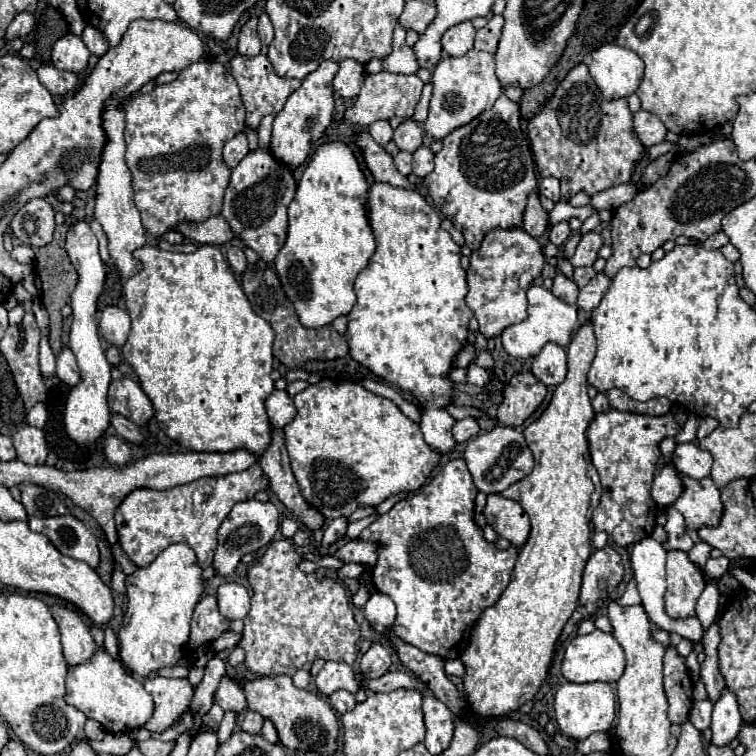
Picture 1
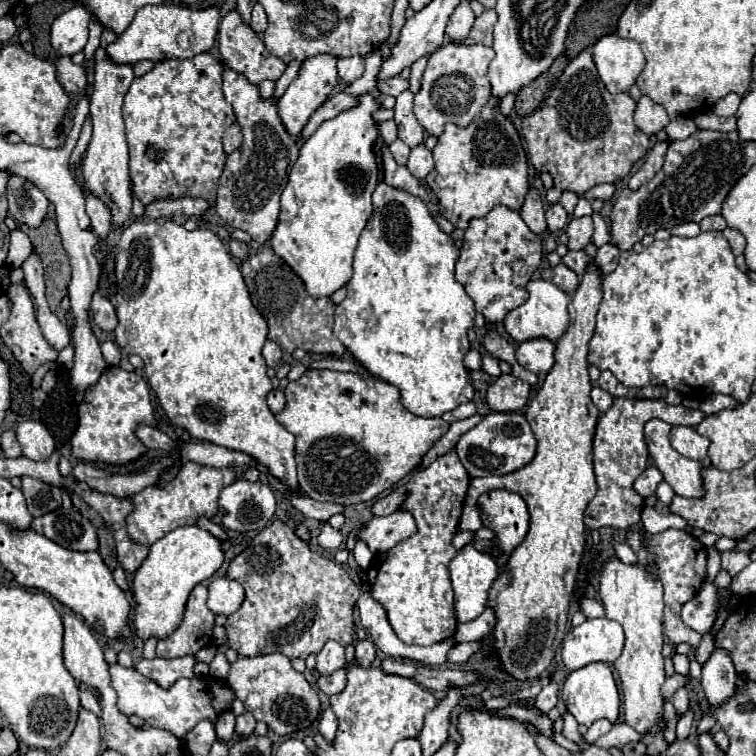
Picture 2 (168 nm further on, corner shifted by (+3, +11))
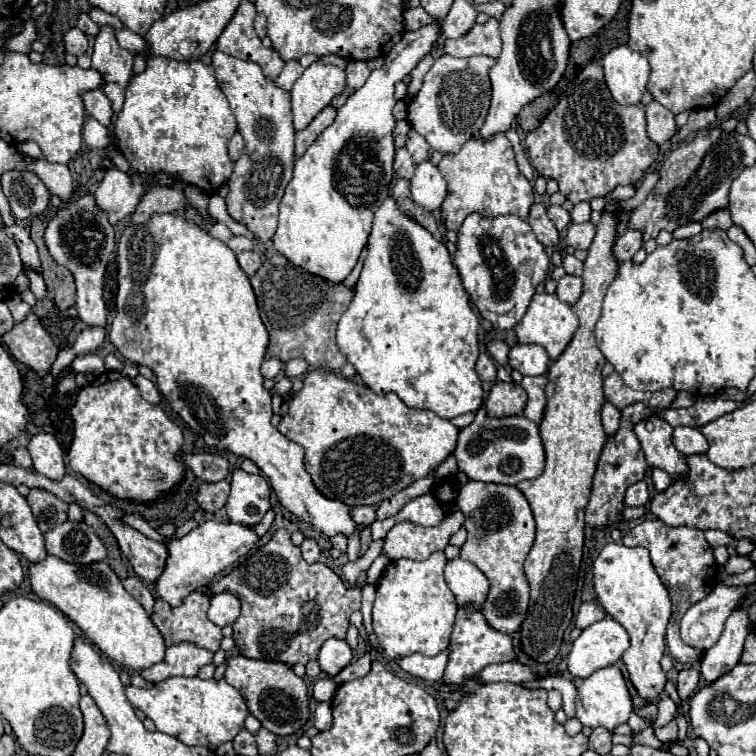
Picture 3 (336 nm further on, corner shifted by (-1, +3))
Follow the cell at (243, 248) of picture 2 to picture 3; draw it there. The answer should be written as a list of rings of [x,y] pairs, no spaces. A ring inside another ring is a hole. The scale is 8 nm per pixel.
[[[240,252],[240,254],[236,254],[236,256],[238,256],[240,268],[242,268],[248,276],[252,276],[252,274],[260,268],[260,264],[262,264],[262,260],[260,260],[260,256],[258,256],[256,252]]]

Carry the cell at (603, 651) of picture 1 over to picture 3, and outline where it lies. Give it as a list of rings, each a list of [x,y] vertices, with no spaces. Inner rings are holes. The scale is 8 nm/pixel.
[[[610,616],[588,626],[574,640],[568,654],[568,672],[574,678],[588,678],[592,672],[616,664],[628,650],[626,630]]]

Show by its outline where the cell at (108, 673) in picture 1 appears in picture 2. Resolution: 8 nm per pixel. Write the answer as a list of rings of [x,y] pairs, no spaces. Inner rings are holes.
[[[120,664],[110,666],[112,686],[118,692],[118,708],[126,716],[136,714],[142,720],[146,720],[154,728],[164,728],[172,732],[176,738],[184,738],[186,732],[190,732],[198,722],[208,720],[216,722],[222,712],[230,710],[234,702],[234,690],[228,686],[228,682],[220,682],[212,676],[194,676],[194,678],[178,678],[170,688],[160,688],[154,680],[142,676],[134,668],[124,668]]]

